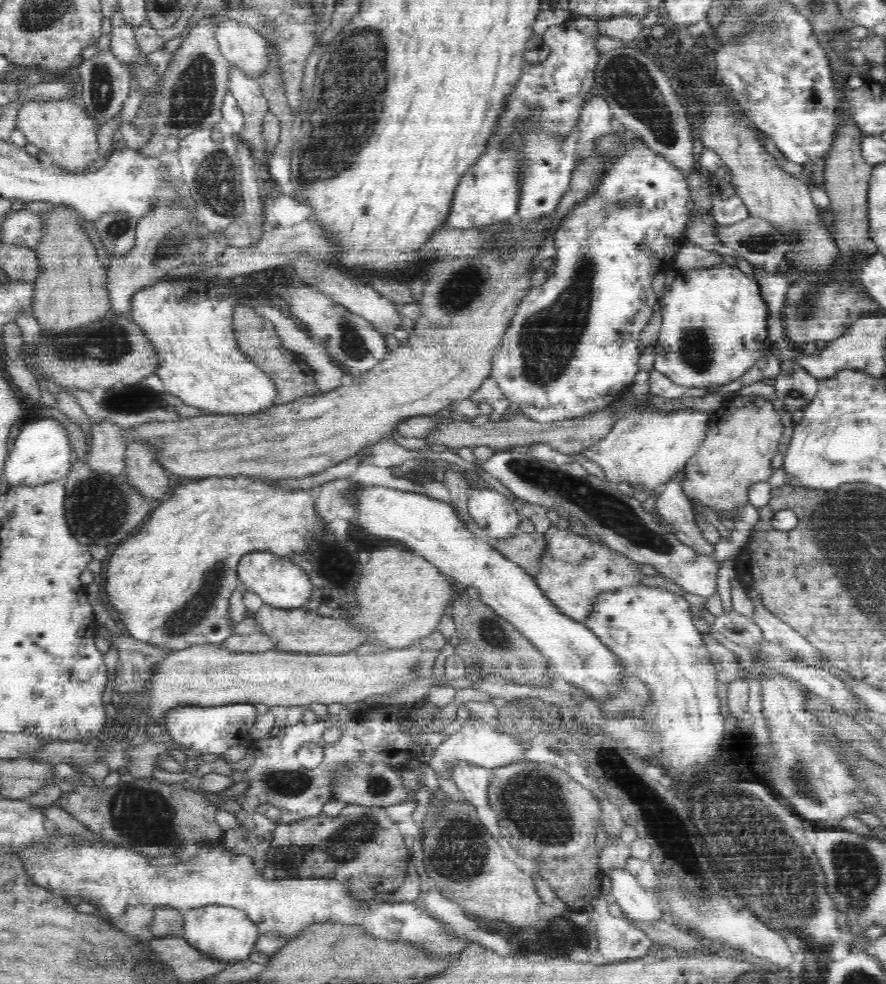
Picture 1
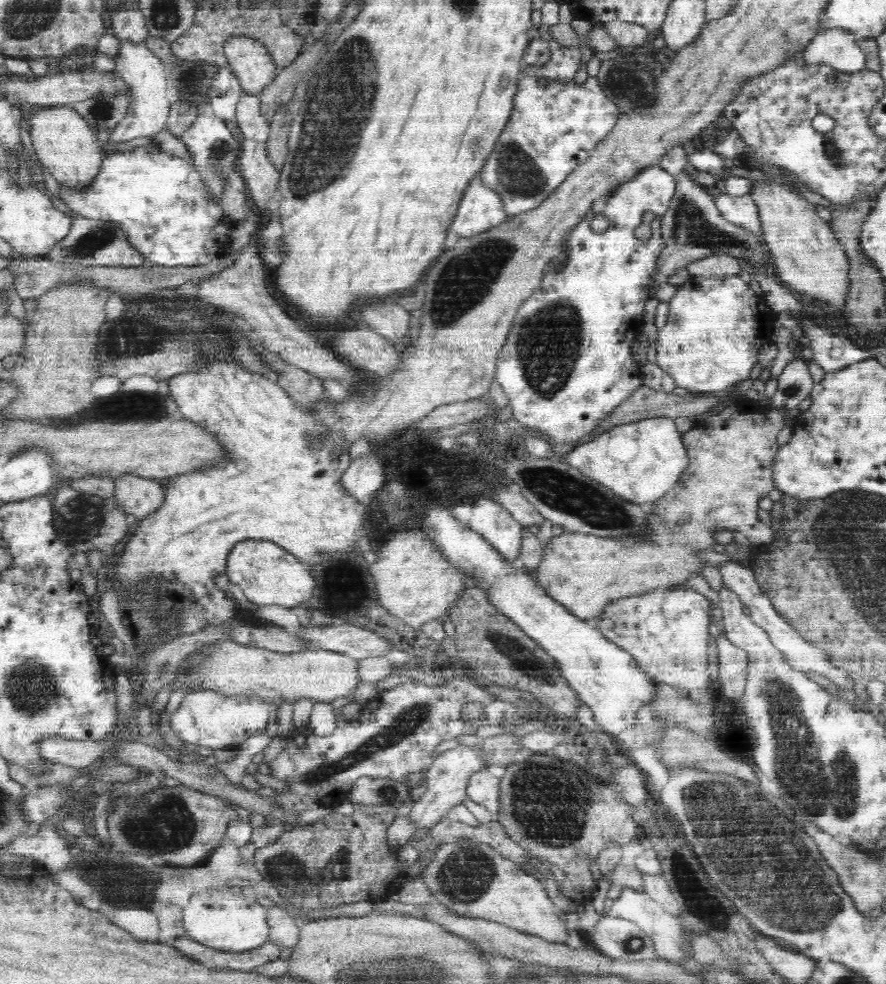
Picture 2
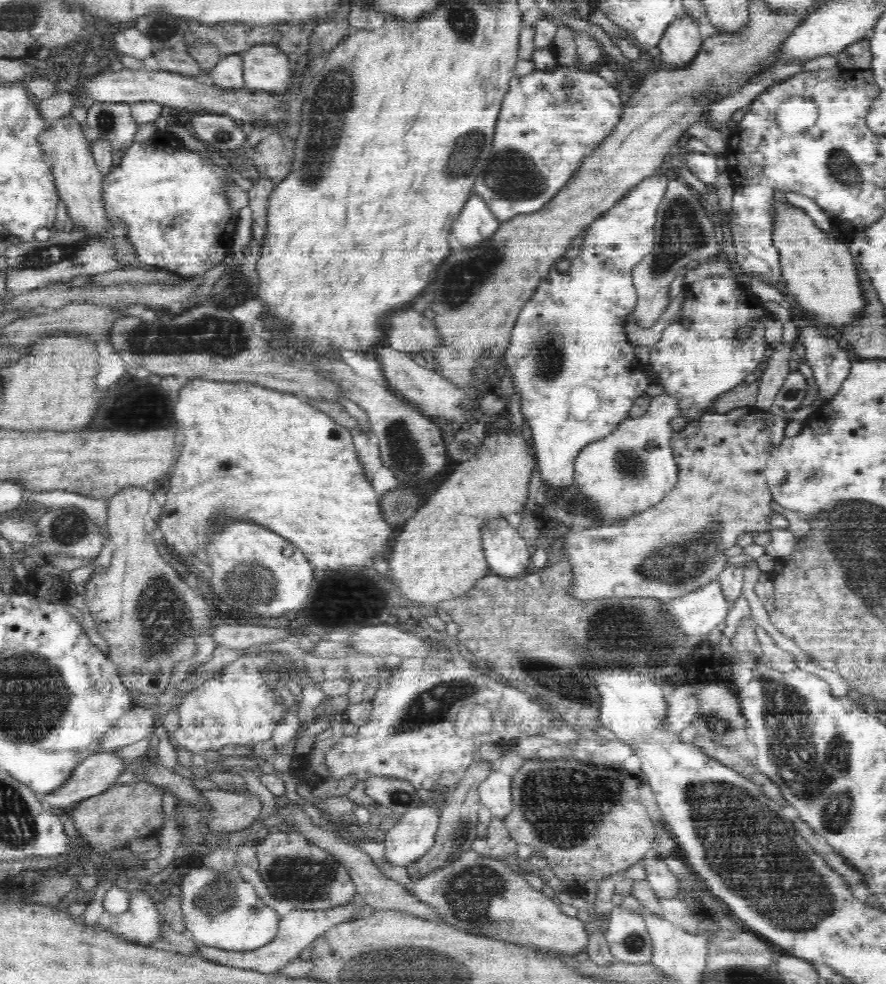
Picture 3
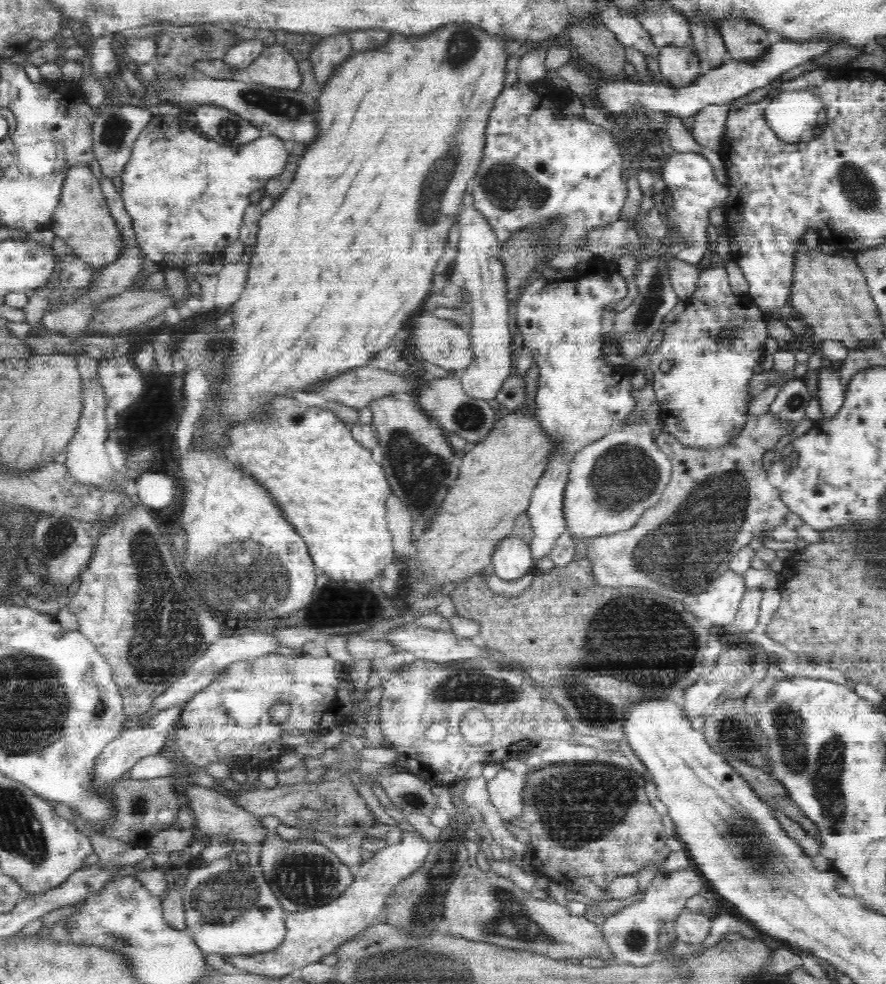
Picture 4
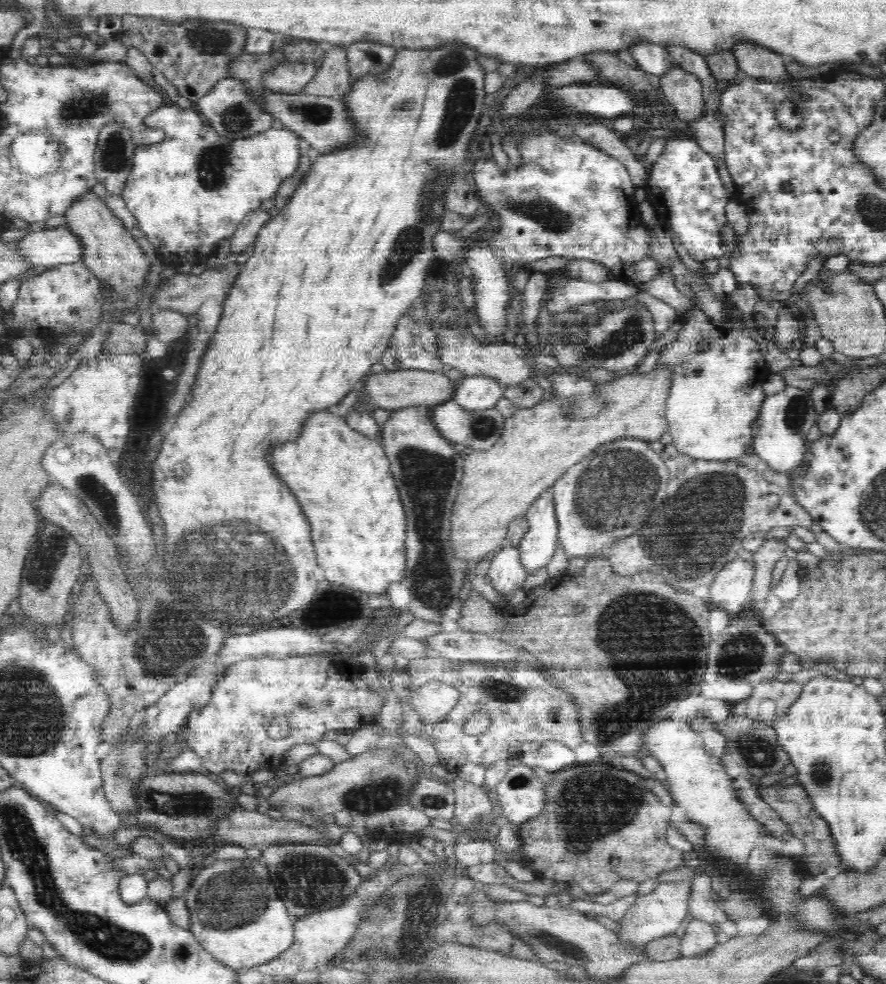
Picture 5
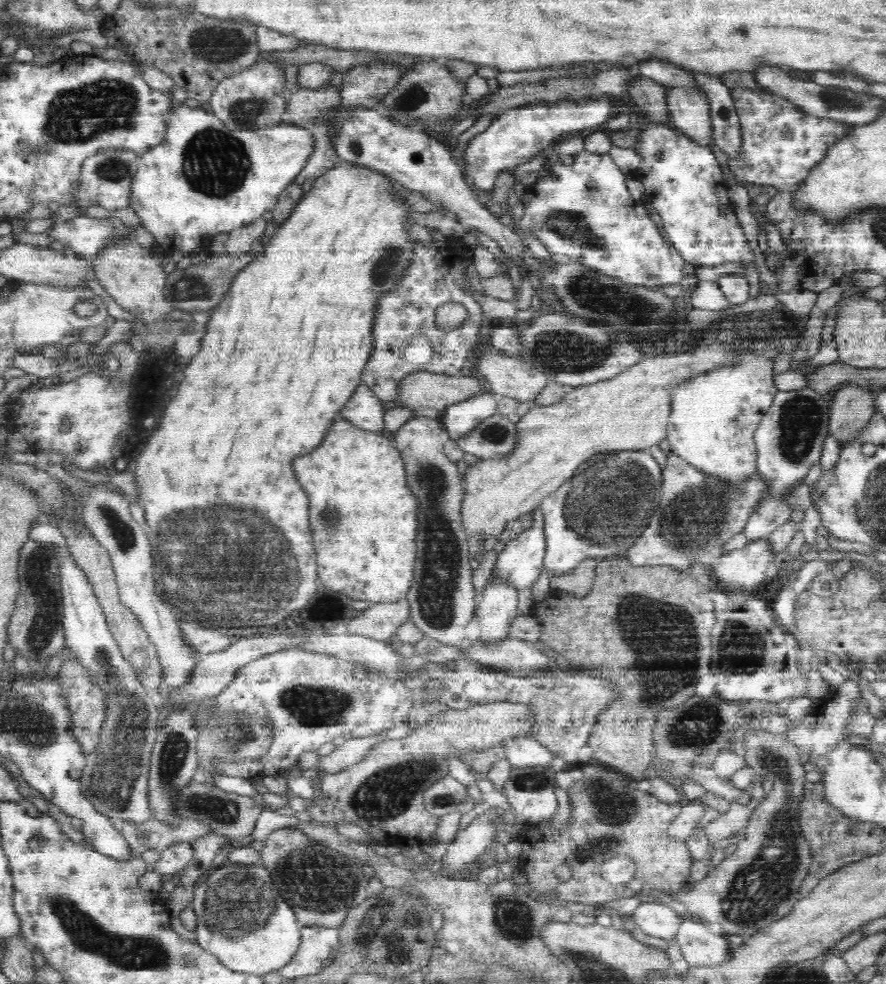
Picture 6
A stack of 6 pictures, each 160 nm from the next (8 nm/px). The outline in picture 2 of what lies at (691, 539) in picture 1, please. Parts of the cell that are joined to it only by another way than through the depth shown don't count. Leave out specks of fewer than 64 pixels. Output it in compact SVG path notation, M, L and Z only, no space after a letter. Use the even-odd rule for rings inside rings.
M732 560L718 565L722 571L723 582L730 587L730 590L733 590L737 595L742 597L741 601L750 609L751 619L756 623L756 626L764 630L770 642L772 642L772 645L785 656L785 659L792 668L804 671L805 673L817 672L823 676L827 676L827 678L833 680L833 682L846 685L846 687L853 689L853 686L850 684L850 679L846 679L846 673L842 673L842 671L832 667L832 665L826 661L826 657L820 649L814 648L812 645L806 643L806 641L796 633L796 630L788 625L774 610L770 599L759 587L754 571L750 566L743 567L738 562Z

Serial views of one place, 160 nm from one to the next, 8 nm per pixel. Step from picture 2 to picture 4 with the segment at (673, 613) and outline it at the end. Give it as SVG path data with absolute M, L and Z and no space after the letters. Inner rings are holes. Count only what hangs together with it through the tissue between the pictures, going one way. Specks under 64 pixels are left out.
M728 569L696 596L696 604L688 609L709 627L731 630L745 592L744 575Z

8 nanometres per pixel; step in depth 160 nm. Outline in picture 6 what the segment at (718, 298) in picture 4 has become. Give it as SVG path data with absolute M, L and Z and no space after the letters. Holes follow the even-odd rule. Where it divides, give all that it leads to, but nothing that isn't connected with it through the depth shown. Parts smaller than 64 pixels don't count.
M748 356L748 358L744 358L744 363L737 367L719 368L711 370L710 372L705 372L702 376L696 376L688 381L684 381L673 390L672 410L668 420L667 436L665 438L671 444L673 453L682 458L683 461L692 465L692 468L698 470L699 473L712 477L716 481L720 481L722 485L728 486L731 488L731 492L735 492L735 494L739 494L739 496L744 496L744 490L746 490L745 482L749 481L757 474L757 448L753 436L755 435L757 426L760 424L762 417L770 406L772 406L776 393L779 391L775 383L775 375L772 373L772 369L772 363L767 362L764 358L751 358L751 356Z

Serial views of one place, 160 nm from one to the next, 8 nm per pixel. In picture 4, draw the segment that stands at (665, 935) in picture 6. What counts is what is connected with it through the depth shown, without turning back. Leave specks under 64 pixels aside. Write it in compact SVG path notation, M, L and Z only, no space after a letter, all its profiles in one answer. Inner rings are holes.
M693 866L683 870L656 874L652 882L645 888L646 896L615 914L610 915L600 925L608 946L612 949L618 965L628 963L634 966L646 966L657 957L658 930L666 922L675 922L685 910L684 904L692 896L696 896L704 886L704 878Z

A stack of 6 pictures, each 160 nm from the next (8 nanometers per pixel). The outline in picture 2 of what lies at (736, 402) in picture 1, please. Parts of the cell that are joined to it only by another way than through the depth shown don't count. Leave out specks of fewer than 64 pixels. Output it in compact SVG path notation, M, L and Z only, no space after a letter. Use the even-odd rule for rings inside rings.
M748 398L740 400L735 407L725 407L718 414L699 420L690 430L680 434L688 466L682 470L680 480L670 493L645 507L644 530L619 536L564 530L559 536L552 537L543 547L543 559L536 568L543 592L563 604L574 616L586 620L601 615L611 602L642 596L656 589L680 589L692 576L700 576L711 563L706 558L700 558L696 552L712 551L718 544L714 534L720 530L742 532L753 549L768 545L774 538L775 530L761 522L757 514L760 500L768 498L774 489L770 464L778 448L776 438L784 427L781 410L760 405Z

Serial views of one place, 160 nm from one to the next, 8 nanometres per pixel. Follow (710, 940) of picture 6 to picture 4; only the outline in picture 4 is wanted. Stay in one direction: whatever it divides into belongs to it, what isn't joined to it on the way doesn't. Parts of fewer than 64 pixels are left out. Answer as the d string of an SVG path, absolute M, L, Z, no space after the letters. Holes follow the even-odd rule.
M685 909L674 922L678 942L693 947L701 945L710 936L712 921L709 914Z

